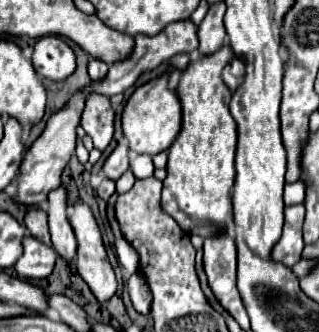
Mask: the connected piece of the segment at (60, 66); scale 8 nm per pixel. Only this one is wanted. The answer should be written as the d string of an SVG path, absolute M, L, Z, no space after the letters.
M57 35L37 39L31 59L35 71L51 81L63 81L75 71L75 53Z

